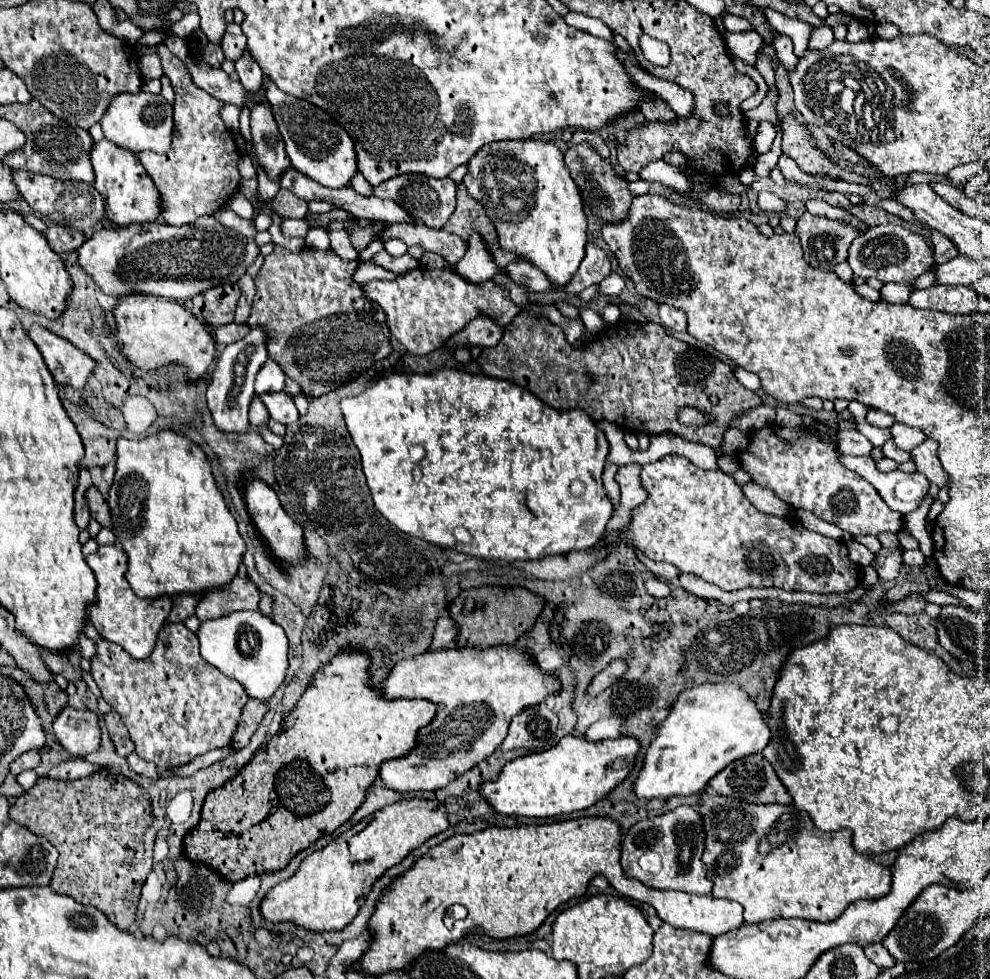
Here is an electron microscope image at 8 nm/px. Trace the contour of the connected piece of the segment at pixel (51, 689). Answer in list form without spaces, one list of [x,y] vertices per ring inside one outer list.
[[[49,685],[45,691],[45,703],[49,707],[49,713],[53,717],[57,717],[61,713],[61,709],[67,707],[67,693],[63,689],[59,689],[57,685]]]

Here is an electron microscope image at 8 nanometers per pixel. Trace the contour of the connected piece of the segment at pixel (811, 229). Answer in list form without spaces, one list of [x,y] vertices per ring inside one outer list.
[[[805,213],[797,221],[795,235],[801,239],[805,261],[809,265],[821,271],[833,271],[837,263],[847,259],[847,249],[851,241],[861,235],[861,231]]]

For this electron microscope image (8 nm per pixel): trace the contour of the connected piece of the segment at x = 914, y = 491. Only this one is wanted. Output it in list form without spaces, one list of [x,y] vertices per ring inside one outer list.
[[[839,453],[839,457],[845,467],[859,473],[865,481],[869,481],[877,489],[877,493],[883,497],[889,509],[901,515],[913,513],[927,495],[929,481],[921,473],[903,473],[899,469],[891,473],[881,473],[869,455],[845,457]]]

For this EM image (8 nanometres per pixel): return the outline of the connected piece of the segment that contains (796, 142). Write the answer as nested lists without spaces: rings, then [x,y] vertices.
[[[795,115],[785,117],[783,151],[801,169],[805,169],[809,173],[825,173],[825,175],[831,175],[835,179],[843,179],[849,183],[861,183],[861,185],[871,183],[871,179],[865,175],[857,175],[853,171],[843,171],[841,167],[837,167],[837,163],[815,145],[815,137],[811,135],[811,131],[803,123],[799,123],[795,119]]]

